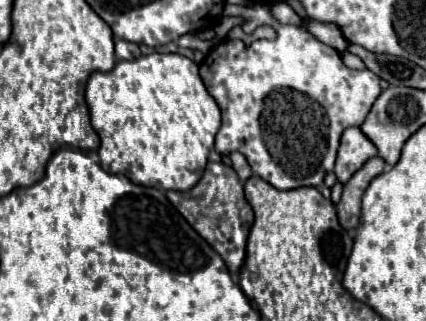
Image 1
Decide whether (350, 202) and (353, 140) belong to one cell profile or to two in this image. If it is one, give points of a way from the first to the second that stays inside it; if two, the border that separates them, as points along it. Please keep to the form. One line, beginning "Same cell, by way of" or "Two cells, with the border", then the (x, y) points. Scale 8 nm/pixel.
Two cells, with the border (344, 185), (369, 158), (378, 155)

